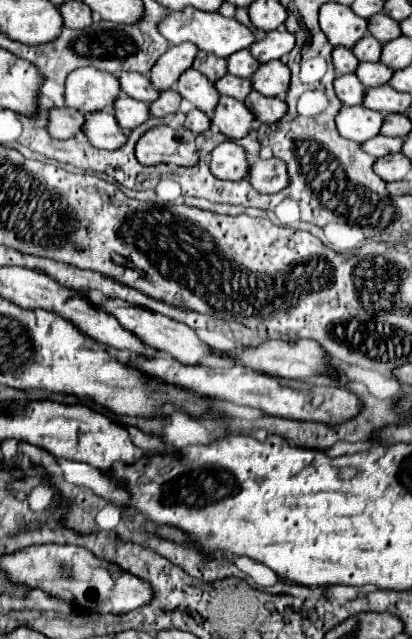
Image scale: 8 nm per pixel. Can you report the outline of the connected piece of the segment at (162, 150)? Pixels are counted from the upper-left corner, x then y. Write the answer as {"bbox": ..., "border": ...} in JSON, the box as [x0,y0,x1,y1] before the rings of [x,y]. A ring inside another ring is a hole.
{"bbox":[136,125,198,167],"border":[[[158,125],[144,133],[136,145],[136,157],[144,165],[172,163],[178,167],[190,167],[198,163],[196,157],[196,135],[182,127],[172,129],[168,125]]]}

